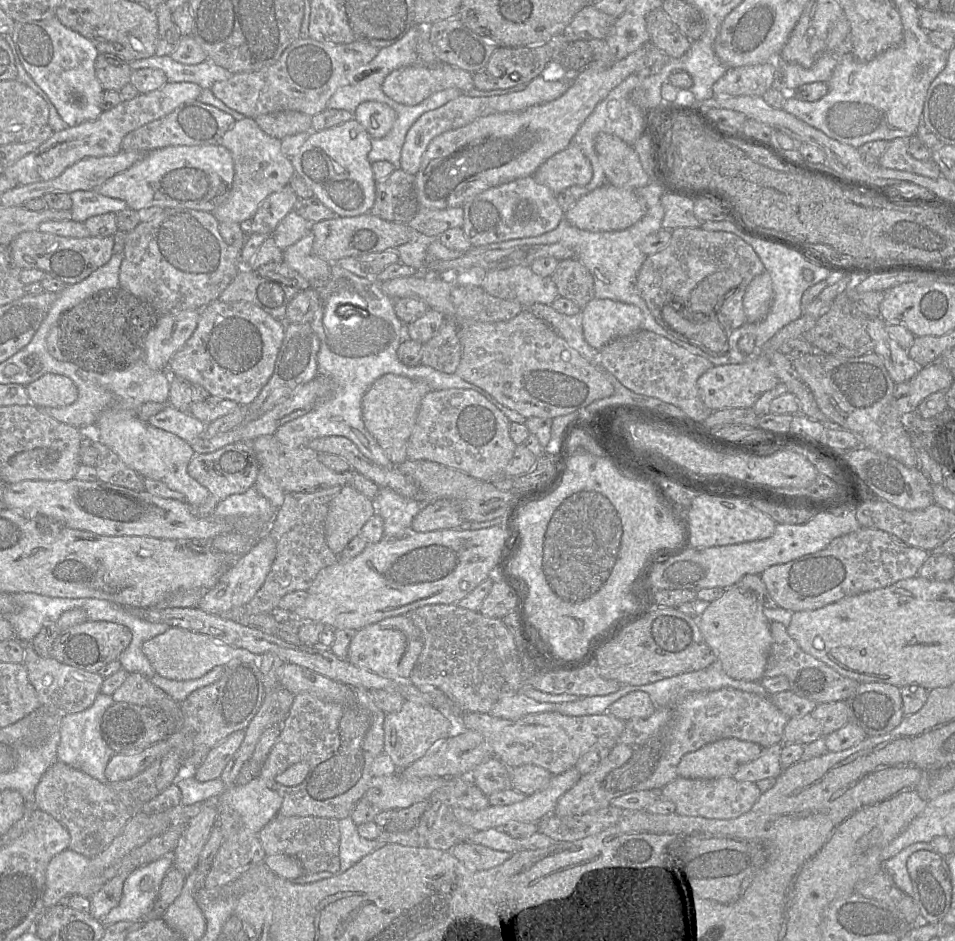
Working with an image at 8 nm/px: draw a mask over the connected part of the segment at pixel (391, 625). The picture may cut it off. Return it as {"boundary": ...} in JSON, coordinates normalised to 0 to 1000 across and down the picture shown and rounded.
{"boundary":[[[425,654],[403,657],[373,671],[362,701],[368,706],[409,723],[426,724],[443,691],[441,670]]]}

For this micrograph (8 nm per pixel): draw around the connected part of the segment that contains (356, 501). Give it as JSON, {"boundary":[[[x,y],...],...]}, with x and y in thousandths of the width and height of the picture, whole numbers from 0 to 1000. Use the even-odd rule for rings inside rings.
{"boundary":[[[362,514],[347,531],[340,555],[340,573],[355,590],[374,570],[381,557],[395,545],[392,532]]]}

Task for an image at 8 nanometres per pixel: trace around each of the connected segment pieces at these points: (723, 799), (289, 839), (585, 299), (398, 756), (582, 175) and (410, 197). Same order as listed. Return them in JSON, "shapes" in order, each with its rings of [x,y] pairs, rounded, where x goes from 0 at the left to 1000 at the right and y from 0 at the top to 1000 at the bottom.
{"shapes":[[[[710,826],[691,841],[692,846],[705,852],[708,864],[741,870],[766,870],[782,864],[798,844],[793,833],[775,831],[768,826],[750,828],[721,828]]],[[[288,868],[269,886],[279,910],[298,908],[312,913],[317,929],[355,927],[356,882],[353,870],[338,868]]],[[[602,274],[586,276],[577,295],[585,315],[599,319],[608,328],[623,317],[621,294]]],[[[424,744],[419,756],[405,758],[402,763],[401,800],[406,802],[417,818],[443,804],[460,787],[474,781],[474,769],[458,752]]],[[[598,152],[569,172],[558,185],[580,207],[600,197],[615,197],[621,186],[620,175],[609,159]]],[[[417,179],[395,193],[393,215],[386,225],[405,235],[427,238],[438,221],[435,186]]]]}

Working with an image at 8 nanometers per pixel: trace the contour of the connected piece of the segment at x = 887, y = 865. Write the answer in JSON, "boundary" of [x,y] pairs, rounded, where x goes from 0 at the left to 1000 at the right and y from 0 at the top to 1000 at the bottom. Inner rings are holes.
{"boundary":[[[974,895],[957,896],[924,918],[924,923],[935,934],[937,940],[954,953],[956,953],[956,939],[949,918],[951,912],[963,903],[979,904],[979,901]]]}

